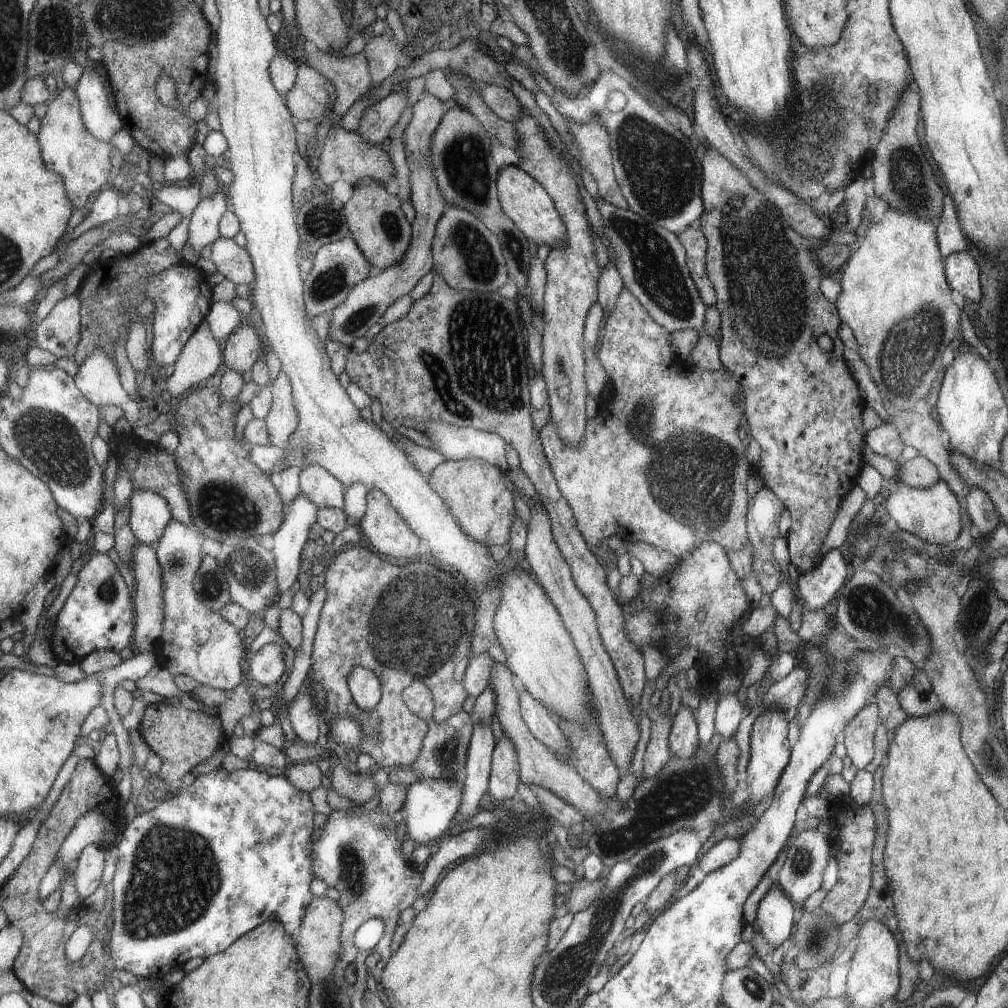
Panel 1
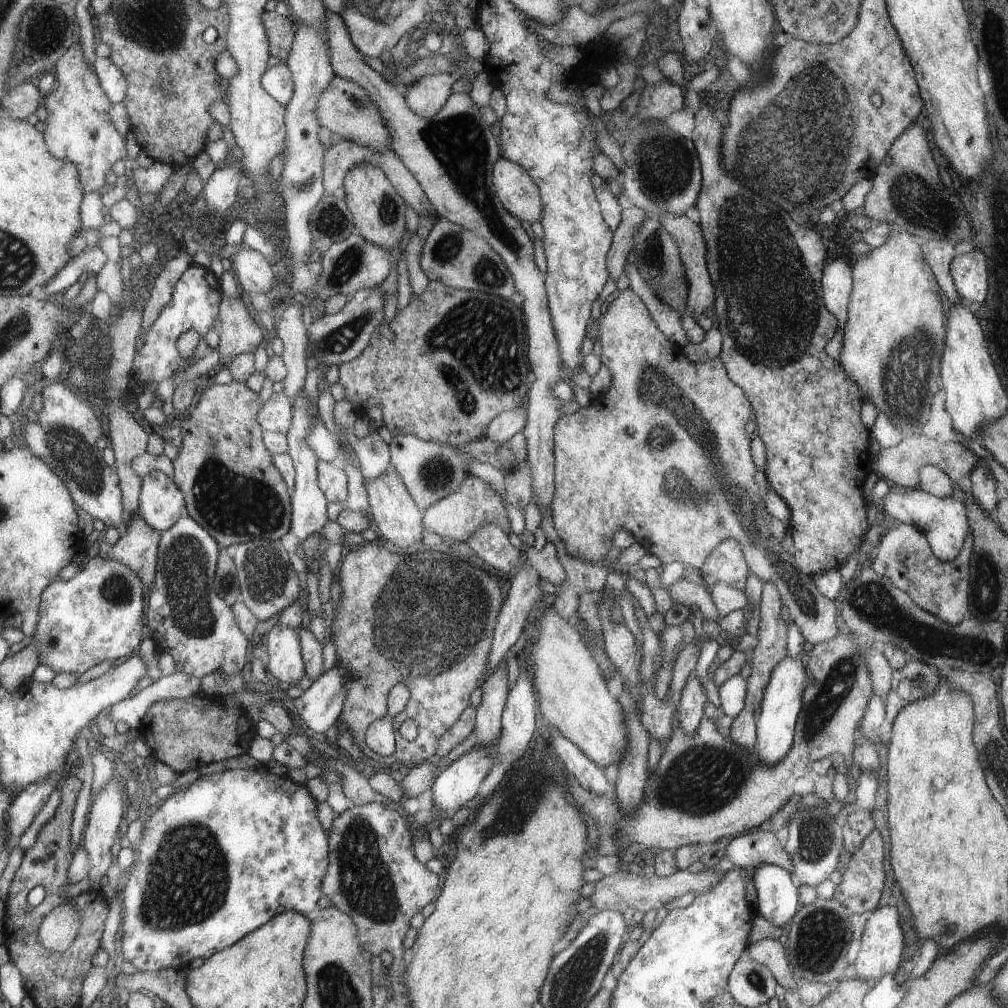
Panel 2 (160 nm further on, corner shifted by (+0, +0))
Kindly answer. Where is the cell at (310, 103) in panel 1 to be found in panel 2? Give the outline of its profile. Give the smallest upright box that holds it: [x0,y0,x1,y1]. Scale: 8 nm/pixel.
[317,75,389,152]

